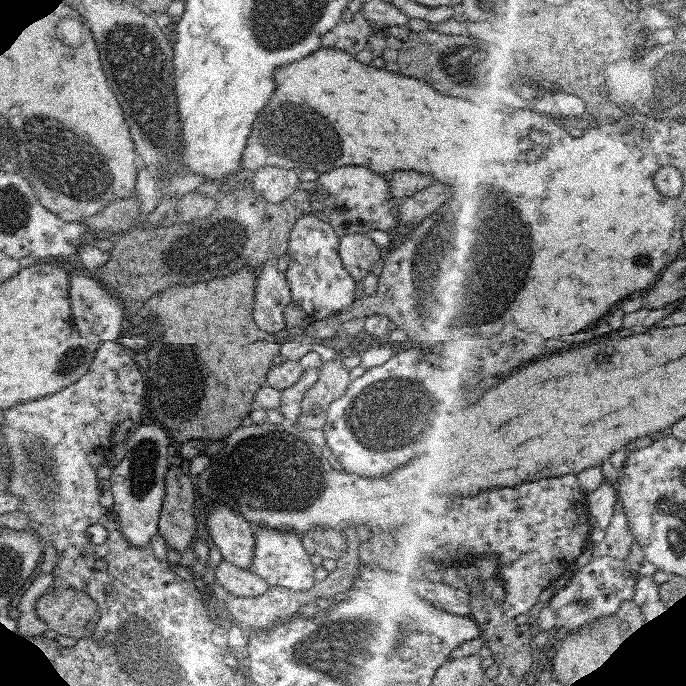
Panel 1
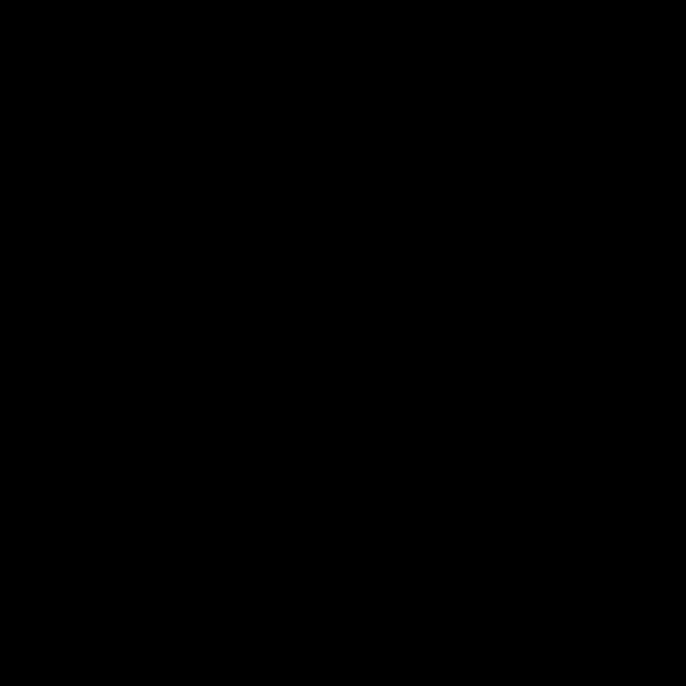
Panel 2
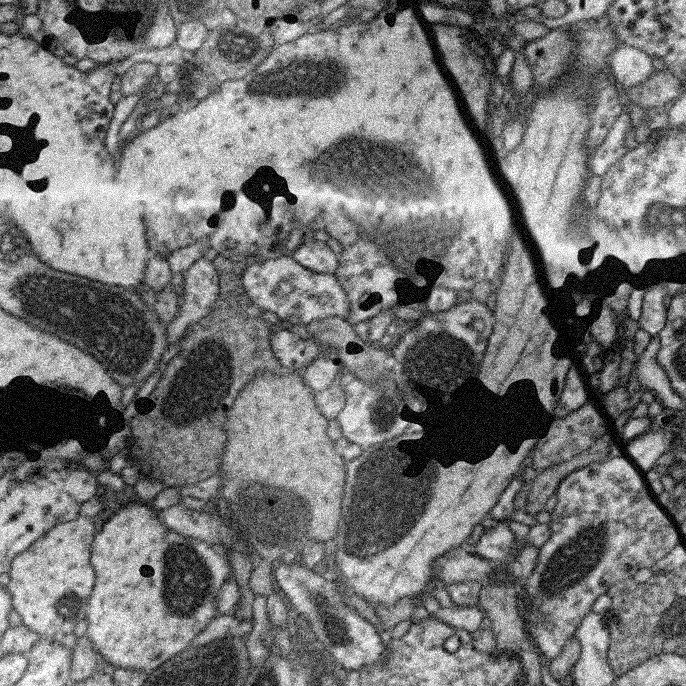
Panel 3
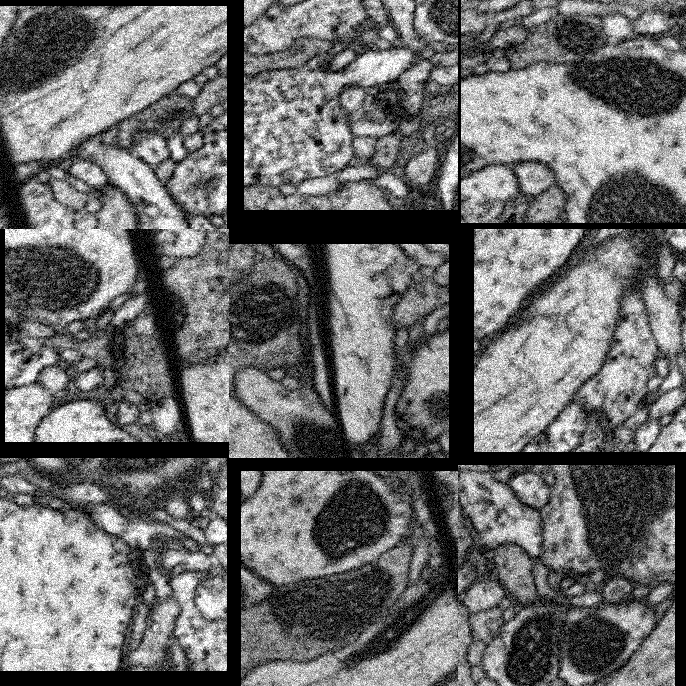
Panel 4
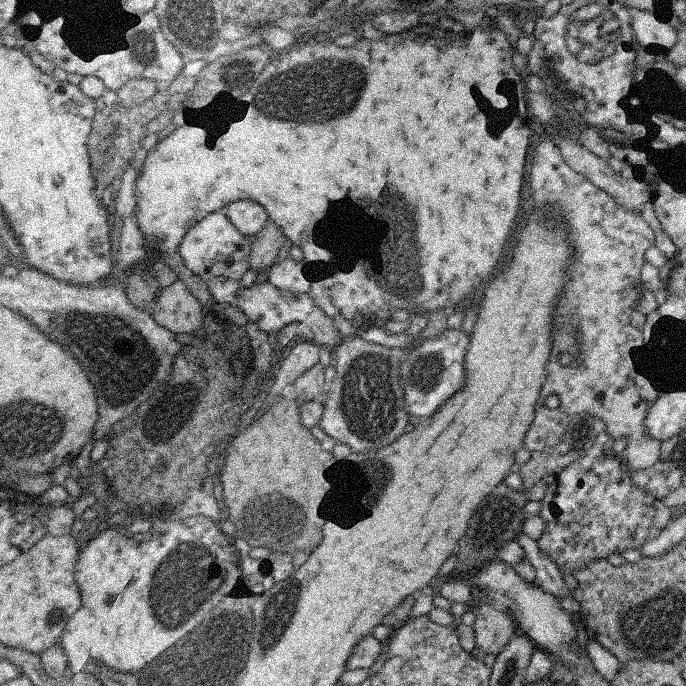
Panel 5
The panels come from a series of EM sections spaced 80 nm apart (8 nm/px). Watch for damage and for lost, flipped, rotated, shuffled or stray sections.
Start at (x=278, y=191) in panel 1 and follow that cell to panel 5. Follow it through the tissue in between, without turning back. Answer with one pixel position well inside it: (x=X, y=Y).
(x=177, y=311)

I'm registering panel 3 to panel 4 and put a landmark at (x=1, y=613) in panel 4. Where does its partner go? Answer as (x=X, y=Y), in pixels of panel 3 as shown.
(x=396, y=128)

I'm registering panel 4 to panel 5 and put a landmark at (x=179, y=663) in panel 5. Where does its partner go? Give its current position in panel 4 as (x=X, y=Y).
(x=318, y=597)

